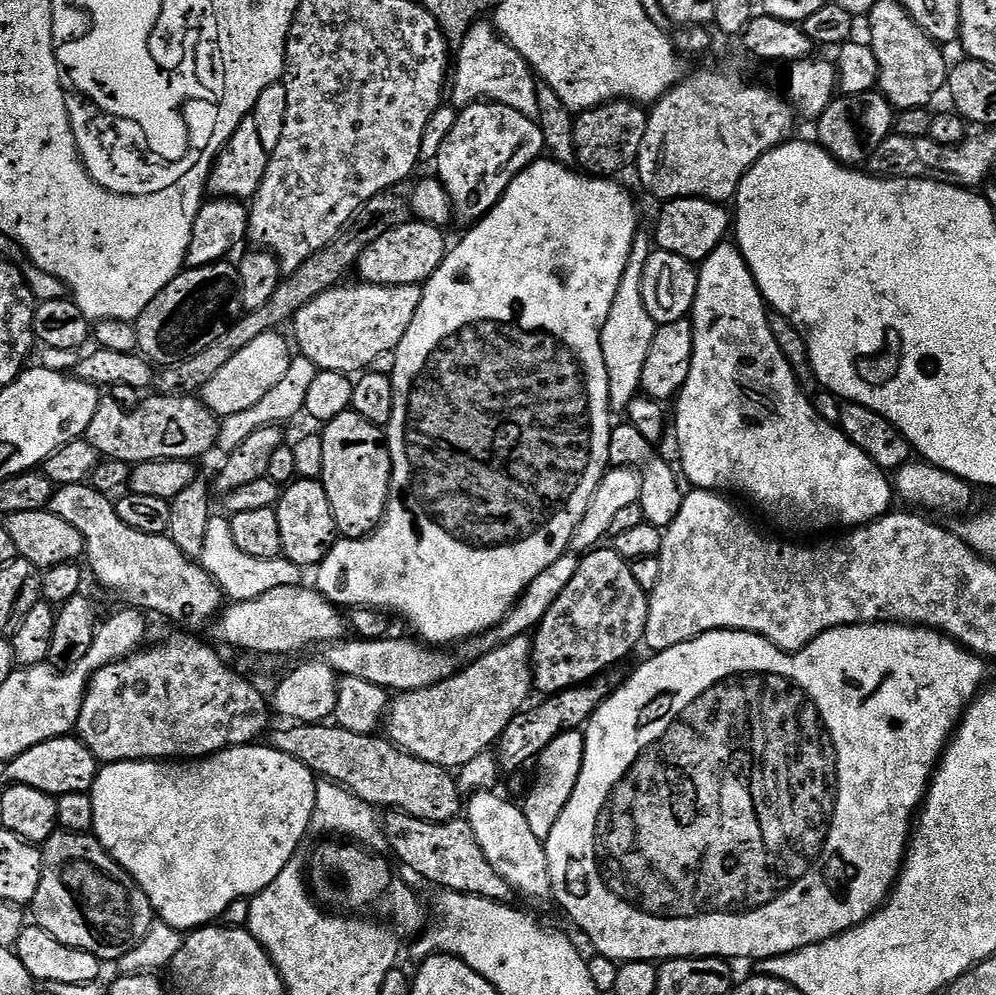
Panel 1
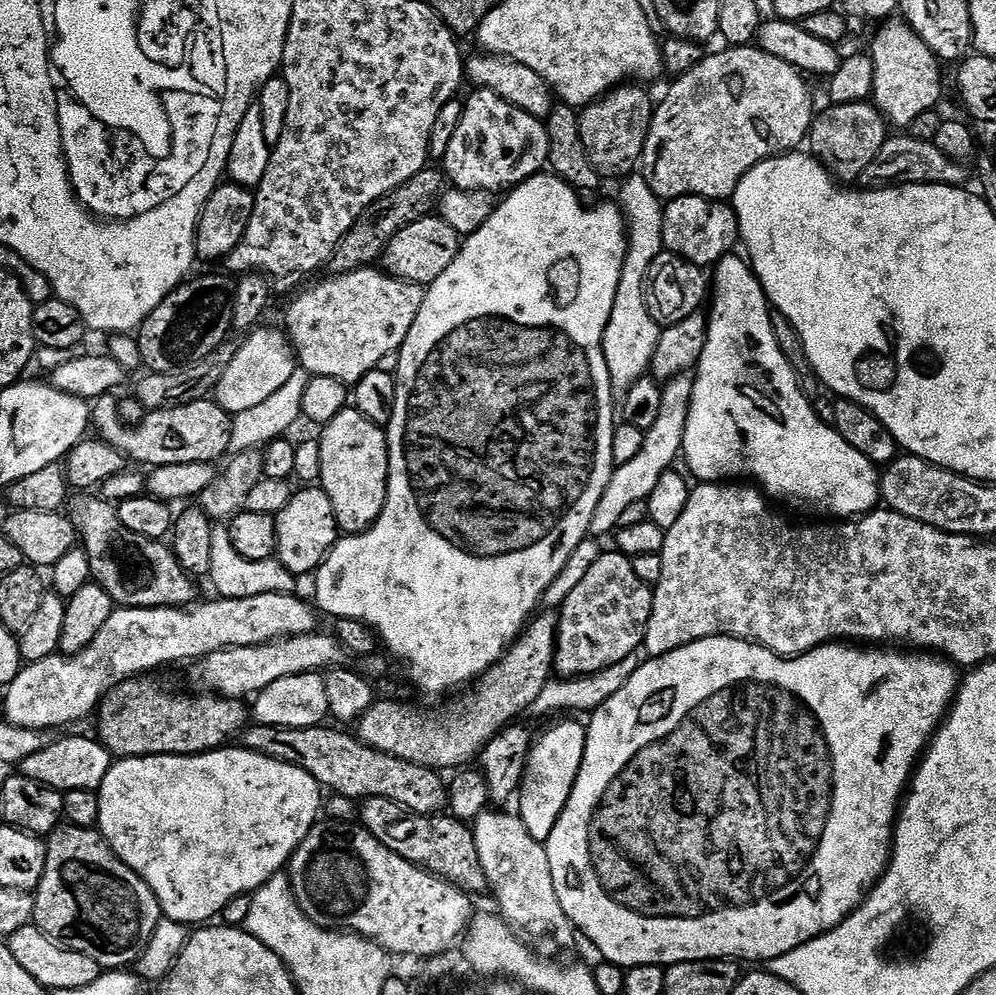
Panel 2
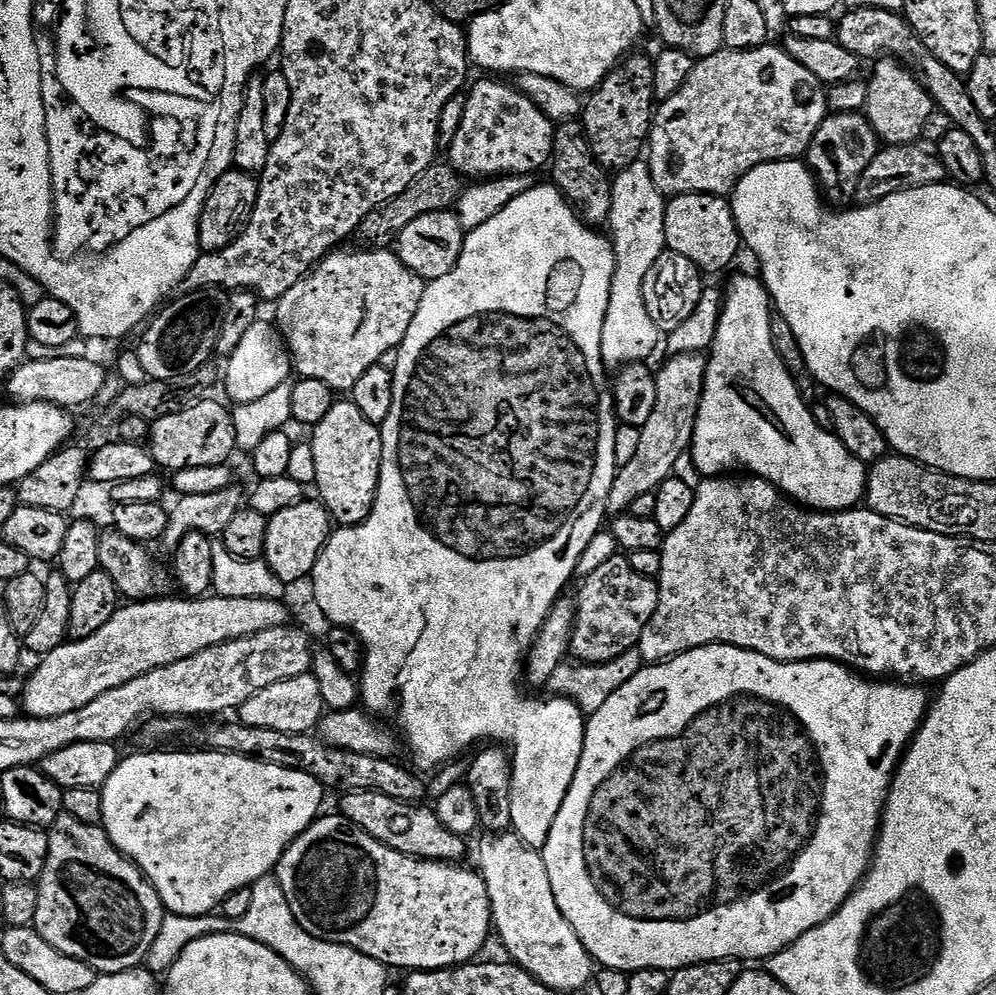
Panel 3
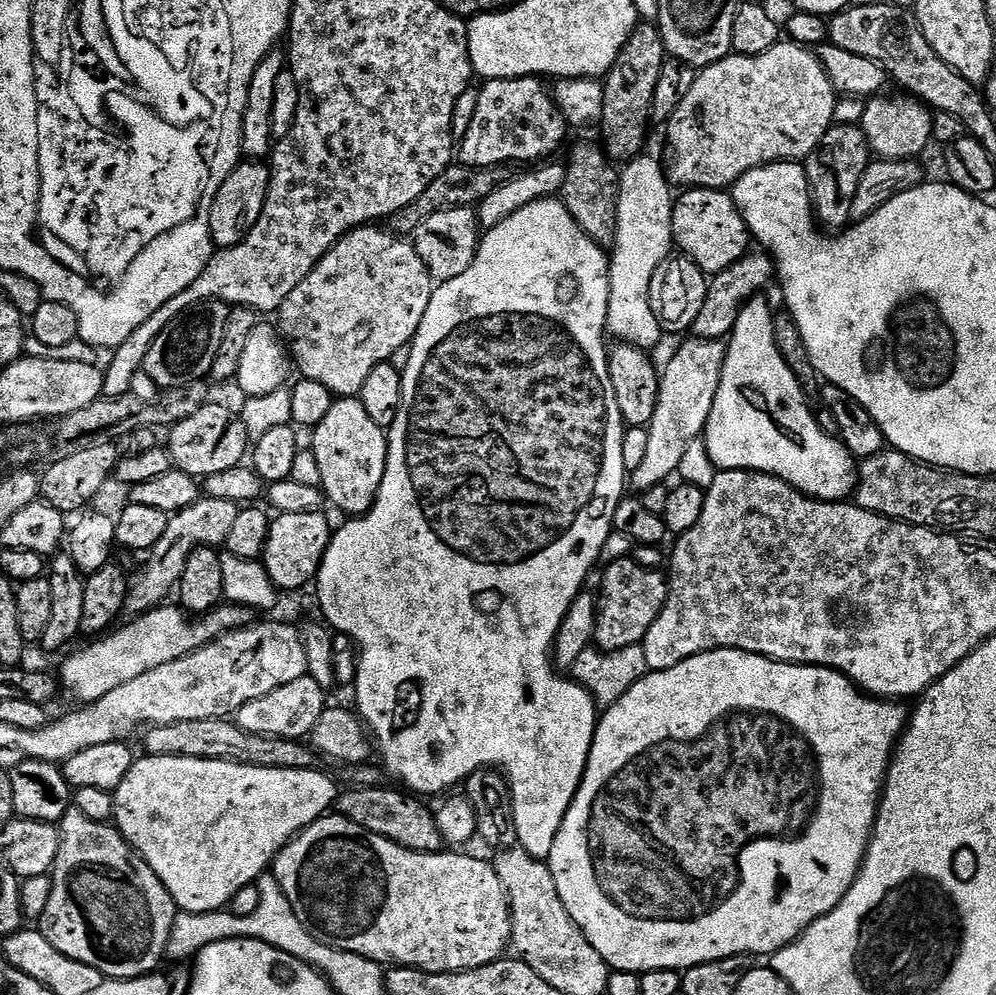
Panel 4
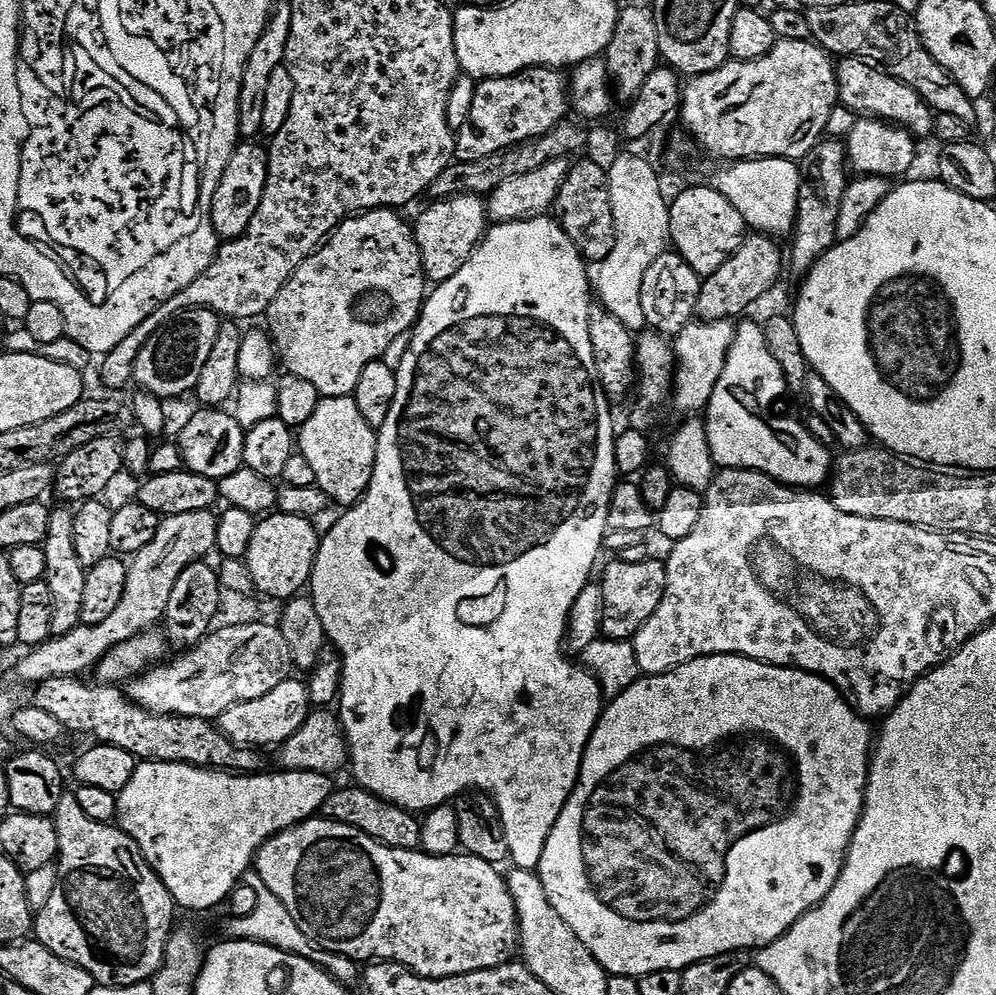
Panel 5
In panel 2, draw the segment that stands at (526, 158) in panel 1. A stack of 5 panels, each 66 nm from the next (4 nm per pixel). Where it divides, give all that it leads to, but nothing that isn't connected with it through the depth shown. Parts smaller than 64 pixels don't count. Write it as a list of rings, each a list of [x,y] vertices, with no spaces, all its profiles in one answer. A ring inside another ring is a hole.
[[[476,88],[473,93],[469,100],[463,101],[462,122],[458,122],[458,130],[454,130],[454,139],[451,140],[442,161],[442,171],[450,181],[451,187],[459,188],[462,192],[497,194],[496,192],[503,193],[515,188],[531,176],[541,175],[549,167],[550,142],[547,123],[541,117],[526,114],[526,110],[514,106],[506,98],[490,90]]]

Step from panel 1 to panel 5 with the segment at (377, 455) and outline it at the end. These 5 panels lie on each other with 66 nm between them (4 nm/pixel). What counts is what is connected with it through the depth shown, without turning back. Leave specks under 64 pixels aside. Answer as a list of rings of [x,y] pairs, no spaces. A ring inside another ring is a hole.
[[[329,396],[321,399],[318,410],[310,416],[310,422],[306,422],[298,429],[298,452],[299,455],[310,462],[314,469],[316,487],[327,494],[329,501],[336,500],[343,506],[351,506],[364,497],[365,490],[370,486],[374,466],[376,465],[376,437],[377,429],[371,428],[362,418],[362,410],[358,410],[355,399],[352,396]]]

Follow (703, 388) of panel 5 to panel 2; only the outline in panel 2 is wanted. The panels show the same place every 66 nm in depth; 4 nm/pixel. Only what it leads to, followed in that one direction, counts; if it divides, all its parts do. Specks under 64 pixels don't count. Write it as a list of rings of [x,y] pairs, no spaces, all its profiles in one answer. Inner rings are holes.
[[[685,374],[676,376],[663,385],[658,418],[650,426],[650,430],[645,432],[644,441],[638,454],[634,454],[634,458],[630,458],[630,462],[619,465],[613,471],[610,482],[598,502],[598,510],[594,510],[591,531],[593,537],[603,538],[602,536],[607,532],[608,535],[615,533],[625,519],[623,516],[635,504],[643,505],[654,490],[654,486],[658,486],[658,478],[662,478],[662,474],[675,465],[672,463],[678,460],[684,447],[686,418],[690,412],[690,398],[692,397],[692,381],[693,377]]]

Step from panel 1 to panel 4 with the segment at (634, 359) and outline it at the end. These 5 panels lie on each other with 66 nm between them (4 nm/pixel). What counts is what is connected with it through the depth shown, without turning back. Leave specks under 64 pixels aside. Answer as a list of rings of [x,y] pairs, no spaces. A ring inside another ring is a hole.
[[[641,154],[634,160],[627,161],[624,169],[618,172],[618,187],[616,189],[616,231],[614,243],[610,248],[610,263],[608,266],[608,323],[607,331],[617,337],[617,341],[633,344],[636,348],[652,350],[652,347],[662,337],[662,329],[658,318],[650,310],[648,290],[650,278],[654,270],[663,260],[668,259],[674,248],[672,238],[672,205],[674,203],[673,189],[665,176],[662,164],[651,160],[648,154]]]

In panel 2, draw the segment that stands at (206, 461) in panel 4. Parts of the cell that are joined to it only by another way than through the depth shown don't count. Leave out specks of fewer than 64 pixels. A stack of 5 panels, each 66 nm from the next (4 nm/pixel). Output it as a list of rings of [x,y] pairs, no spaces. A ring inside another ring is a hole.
[[[109,394],[100,396],[91,405],[90,420],[98,431],[99,439],[105,441],[110,446],[114,446],[129,461],[137,460],[140,464],[147,466],[174,466],[175,464],[185,464],[186,462],[202,462],[212,464],[228,448],[228,443],[232,440],[232,424],[229,413],[225,412],[215,399],[199,400],[190,402],[184,408],[159,408],[157,412],[148,412],[142,423],[134,428],[127,428],[120,424],[119,414],[116,412],[117,397]]]

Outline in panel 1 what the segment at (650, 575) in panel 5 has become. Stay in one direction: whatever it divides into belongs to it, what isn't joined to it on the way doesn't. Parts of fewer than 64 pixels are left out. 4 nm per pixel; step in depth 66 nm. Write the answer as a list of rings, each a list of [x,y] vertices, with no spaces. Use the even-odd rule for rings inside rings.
[[[600,546],[587,553],[580,560],[577,573],[571,578],[570,584],[554,599],[554,604],[534,629],[531,658],[535,691],[544,692],[540,694],[557,694],[567,688],[587,685],[604,674],[607,668],[626,659],[636,647],[641,647],[648,621],[649,599],[649,593],[644,592],[634,578],[631,563],[623,560],[615,547]]]

